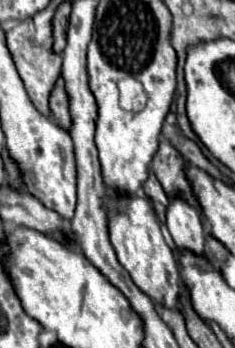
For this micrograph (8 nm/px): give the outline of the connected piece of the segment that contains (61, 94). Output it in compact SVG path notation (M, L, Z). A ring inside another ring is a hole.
M61 77L57 79L57 83L51 91L49 109L51 109L51 115L57 119L59 127L63 127L65 131L71 131L73 119L71 119L71 113L69 113L69 95L65 91L65 79L61 79Z

